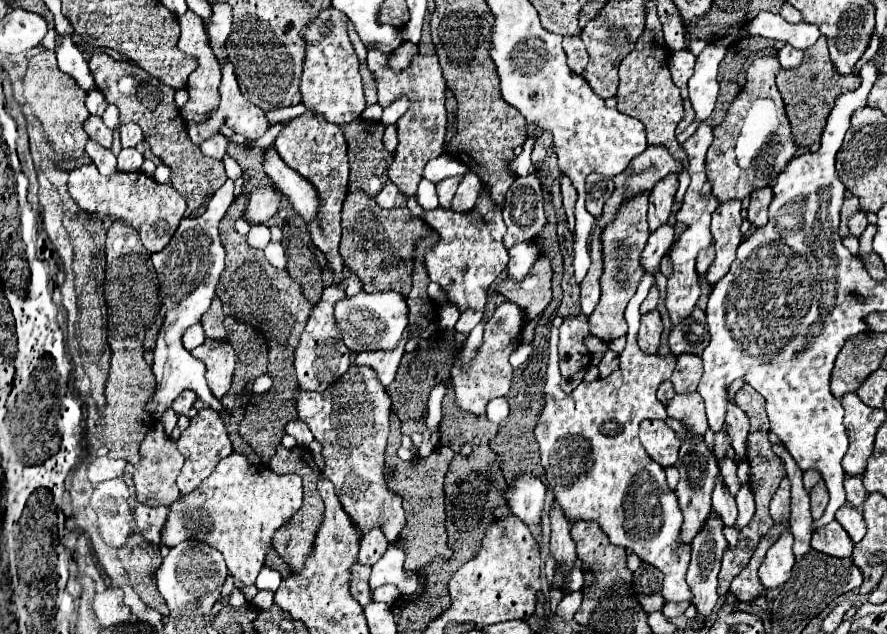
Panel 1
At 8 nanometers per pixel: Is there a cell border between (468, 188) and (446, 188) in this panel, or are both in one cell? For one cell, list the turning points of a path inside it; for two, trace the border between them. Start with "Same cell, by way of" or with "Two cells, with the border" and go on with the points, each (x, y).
Two cells, with the border (452, 209), (452, 200), (454, 199), (454, 194), (458, 189), (458, 184), (462, 181), (462, 173)

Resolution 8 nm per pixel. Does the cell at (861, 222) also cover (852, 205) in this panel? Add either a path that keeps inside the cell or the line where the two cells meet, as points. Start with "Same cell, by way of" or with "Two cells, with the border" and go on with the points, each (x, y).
Two cells, with the border (851, 235), (848, 222), (850, 221), (850, 218), (854, 214), (856, 214), (856, 212), (862, 211)

